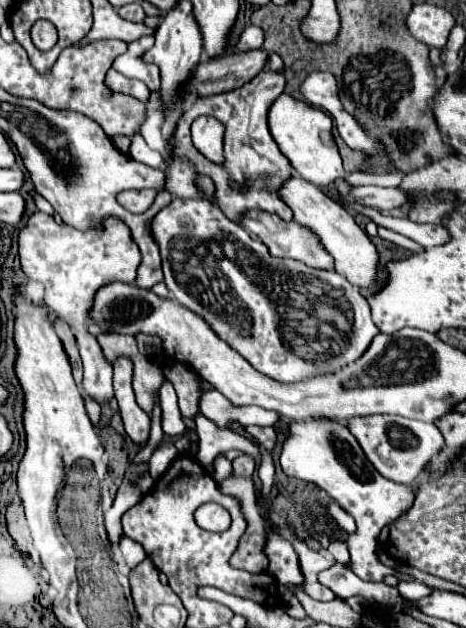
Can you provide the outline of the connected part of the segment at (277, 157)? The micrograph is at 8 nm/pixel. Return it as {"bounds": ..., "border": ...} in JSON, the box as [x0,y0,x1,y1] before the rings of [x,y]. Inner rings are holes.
{"bounds":[167,71,293,221],"border":[[[269,71],[269,73],[259,73],[251,83],[245,83],[243,87],[227,91],[227,93],[217,93],[217,95],[209,95],[209,97],[193,95],[185,113],[181,115],[181,119],[177,123],[173,141],[177,145],[177,155],[185,157],[187,161],[193,161],[195,171],[189,169],[189,165],[181,165],[179,161],[167,161],[169,193],[173,193],[177,197],[197,199],[203,193],[199,191],[195,179],[197,179],[197,175],[207,175],[213,179],[213,185],[215,185],[213,201],[217,207],[219,205],[223,207],[223,213],[229,219],[237,219],[247,209],[263,209],[267,213],[275,213],[283,221],[291,221],[291,209],[273,191],[281,189],[281,185],[291,177],[293,169],[289,165],[289,159],[285,159],[283,153],[277,151],[277,143],[273,141],[269,127],[267,127],[267,111],[271,107],[271,101],[275,101],[283,93],[283,87],[285,87],[283,73]],[[199,115],[211,115],[225,125],[225,135],[223,135],[225,161],[223,163],[213,163],[195,149],[189,127]],[[253,181],[263,181],[271,191],[265,187],[257,189],[253,185]]]}

